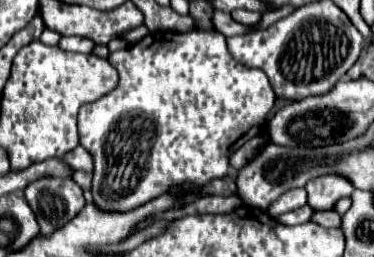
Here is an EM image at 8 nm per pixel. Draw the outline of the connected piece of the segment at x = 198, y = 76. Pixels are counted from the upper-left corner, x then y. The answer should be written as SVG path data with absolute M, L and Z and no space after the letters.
M193 30L187 34L179 32L153 32L147 34L143 40L139 40L135 46L131 44L129 48L117 50L109 54L109 64L117 70L119 74L119 84L115 90L105 94L93 104L85 104L79 110L79 144L93 156L93 202L99 210L105 212L129 212L135 210L149 200L165 194L169 188L191 182L191 184L207 184L215 178L225 178L229 172L229 154L237 148L241 148L249 138L257 136L265 128L265 120L269 110L275 104L275 92L267 80L267 76L259 68L247 68L239 62L233 60L225 46L225 36L219 34L217 30Z

